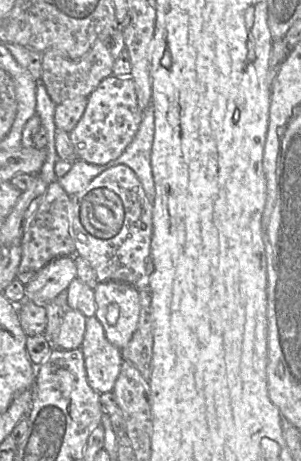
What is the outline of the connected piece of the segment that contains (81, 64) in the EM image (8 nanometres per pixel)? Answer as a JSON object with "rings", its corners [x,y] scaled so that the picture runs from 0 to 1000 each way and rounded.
{"rings":[[[382,43],[346,61],[302,104],[259,128],[236,128],[209,113],[176,104],[146,111],[140,115],[133,174],[140,174],[156,202],[186,228],[236,213],[292,210],[339,174],[375,161],[379,137],[412,106],[409,72]]]}

